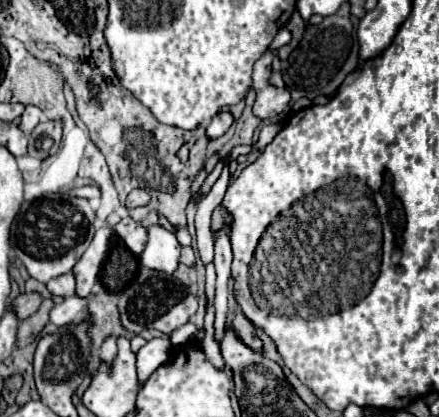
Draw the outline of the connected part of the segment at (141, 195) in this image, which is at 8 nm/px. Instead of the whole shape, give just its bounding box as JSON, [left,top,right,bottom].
[125,189,151,209]

